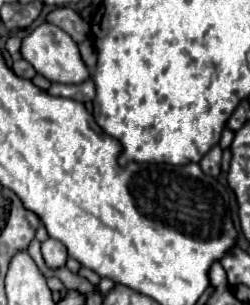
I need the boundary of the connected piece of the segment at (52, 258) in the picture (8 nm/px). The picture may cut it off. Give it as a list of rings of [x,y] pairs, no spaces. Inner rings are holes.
[[[49,238],[41,244],[41,252],[43,252],[43,260],[45,264],[51,268],[51,270],[57,270],[57,268],[63,268],[65,262],[67,262],[67,248],[55,240],[55,238]]]

